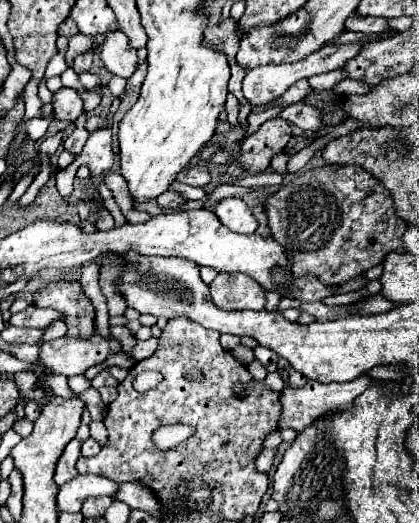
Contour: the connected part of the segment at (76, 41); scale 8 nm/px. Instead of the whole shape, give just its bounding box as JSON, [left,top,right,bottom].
[65,34,94,67]

